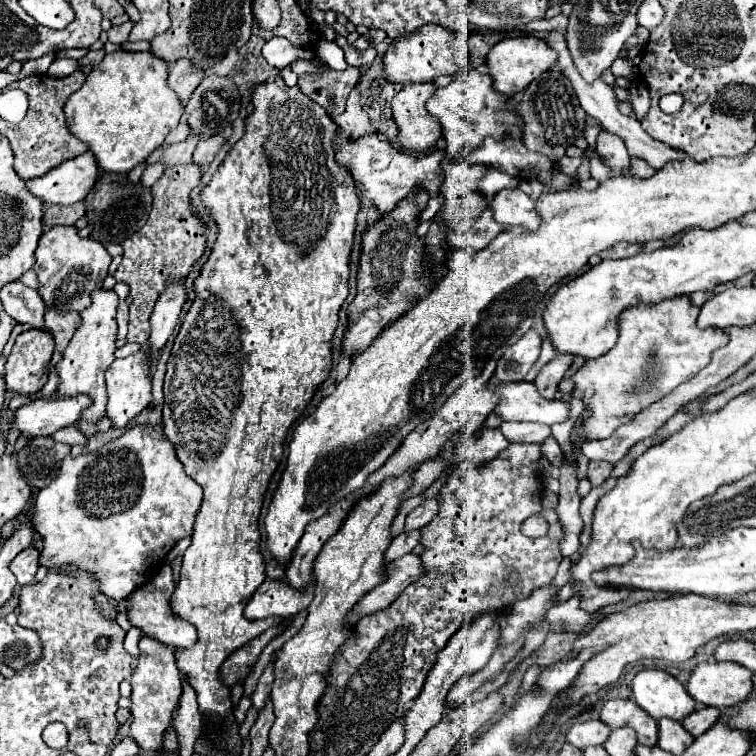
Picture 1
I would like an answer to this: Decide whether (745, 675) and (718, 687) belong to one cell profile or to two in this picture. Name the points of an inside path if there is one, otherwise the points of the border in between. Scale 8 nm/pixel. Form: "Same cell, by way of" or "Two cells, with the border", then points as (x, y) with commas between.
Same cell, by way of (730, 677)

